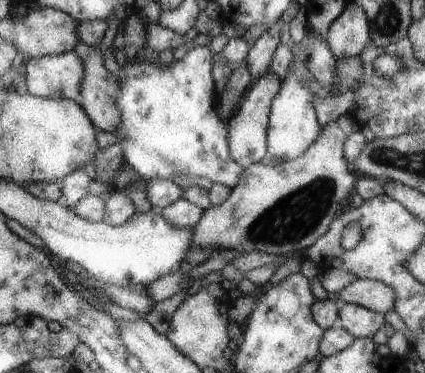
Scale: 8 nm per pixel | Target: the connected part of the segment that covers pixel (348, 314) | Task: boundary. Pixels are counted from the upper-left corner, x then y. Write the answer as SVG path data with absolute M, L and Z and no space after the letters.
M339 304L334 327L340 327L355 338L369 338L384 325L381 313L354 304Z

